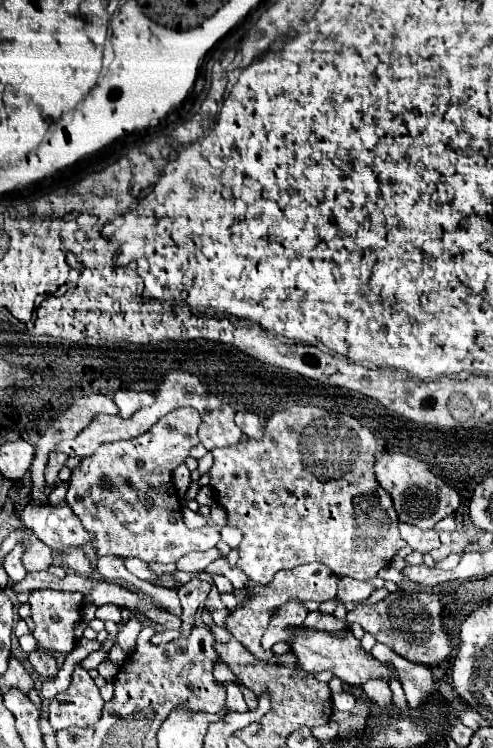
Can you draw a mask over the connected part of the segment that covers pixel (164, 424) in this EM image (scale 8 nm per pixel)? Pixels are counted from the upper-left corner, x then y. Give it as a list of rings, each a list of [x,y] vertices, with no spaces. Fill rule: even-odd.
[[[176,408],[160,418],[146,434],[126,442],[102,444],[96,454],[84,458],[80,466],[74,468],[66,502],[82,520],[84,528],[94,532],[98,556],[136,556],[144,562],[158,560],[168,564],[188,552],[204,552],[218,544],[220,530],[214,526],[188,530],[172,484],[172,470],[182,464],[190,448],[200,442],[196,434],[198,426],[200,416],[194,408]],[[136,504],[142,508],[136,508]]]

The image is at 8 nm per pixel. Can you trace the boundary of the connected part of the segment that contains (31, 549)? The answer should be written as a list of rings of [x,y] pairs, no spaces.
[[[32,534],[28,538],[28,542],[24,544],[22,560],[24,560],[24,568],[28,568],[28,572],[32,572],[32,570],[44,570],[44,568],[52,566],[54,552]]]

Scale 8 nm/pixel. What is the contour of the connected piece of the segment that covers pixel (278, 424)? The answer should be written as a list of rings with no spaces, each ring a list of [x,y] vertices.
[[[292,406],[292,408],[286,408],[286,410],[274,412],[264,422],[264,436],[260,440],[246,438],[246,440],[240,440],[236,446],[214,448],[212,450],[214,464],[208,470],[210,486],[216,492],[216,502],[228,514],[228,524],[236,526],[242,532],[242,542],[238,546],[238,554],[240,554],[238,566],[246,572],[248,580],[252,580],[252,582],[256,582],[260,586],[268,586],[274,580],[276,572],[292,570],[292,568],[296,568],[300,564],[310,564],[310,562],[326,564],[340,578],[342,576],[350,576],[350,578],[356,578],[356,580],[362,580],[362,582],[368,582],[368,580],[376,578],[378,572],[392,562],[394,554],[400,548],[406,546],[406,542],[400,538],[398,516],[396,516],[396,510],[392,506],[390,494],[378,484],[378,480],[374,476],[374,462],[376,462],[374,454],[376,454],[376,438],[374,438],[374,434],[366,426],[362,426],[356,418],[352,418],[348,414],[342,414],[342,412],[336,412],[336,410],[328,412],[324,408],[314,408],[314,406]]]

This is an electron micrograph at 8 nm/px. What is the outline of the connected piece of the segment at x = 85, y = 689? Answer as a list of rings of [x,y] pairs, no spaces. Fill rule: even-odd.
[[[76,664],[72,672],[72,682],[64,694],[58,694],[48,706],[48,720],[54,732],[78,726],[86,728],[98,722],[102,716],[104,700],[100,696],[98,686],[90,678],[90,674]]]

